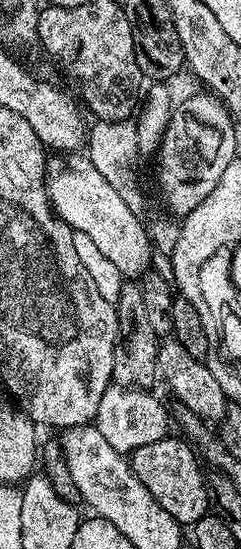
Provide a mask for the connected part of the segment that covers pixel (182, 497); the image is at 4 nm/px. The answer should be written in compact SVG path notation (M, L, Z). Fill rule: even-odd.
M174 435L157 439L157 443L148 443L145 447L137 447L129 455L131 470L145 483L145 487L157 499L163 512L181 527L194 526L197 519L201 519L209 511L207 495L207 477L199 470L200 458L186 445L186 440L178 441Z

